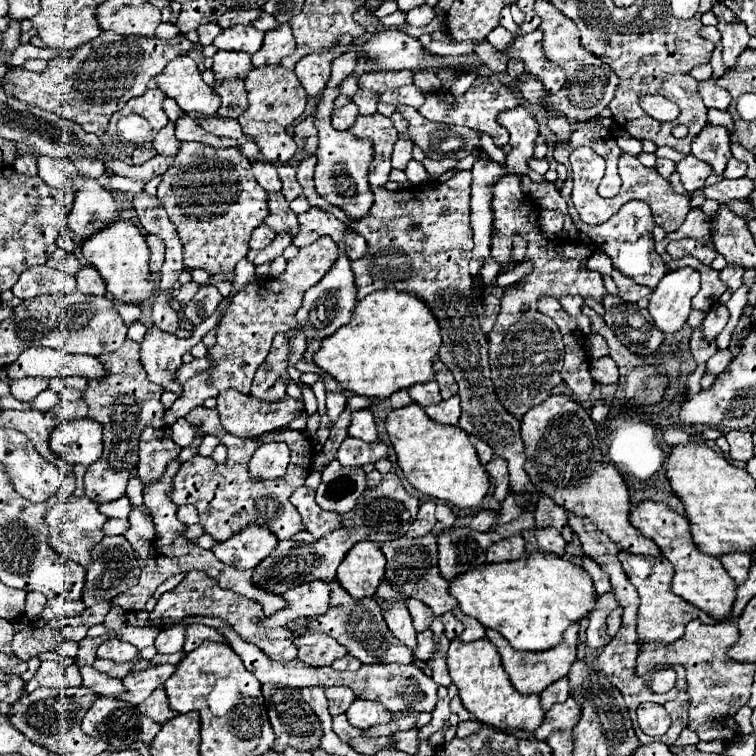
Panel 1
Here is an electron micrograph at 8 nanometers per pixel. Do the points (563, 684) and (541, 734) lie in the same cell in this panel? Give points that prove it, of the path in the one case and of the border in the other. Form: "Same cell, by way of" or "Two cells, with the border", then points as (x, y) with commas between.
Two cells, with the border (545, 711), (550, 710), (555, 704), (563, 703), (565, 700), (567, 700), (567, 698), (570, 697)

